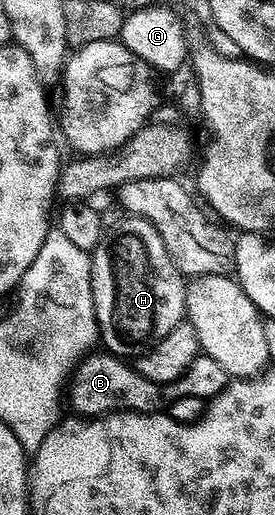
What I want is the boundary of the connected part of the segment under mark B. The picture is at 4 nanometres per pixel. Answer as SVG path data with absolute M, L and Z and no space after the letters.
M101 353L102 355L87 354L86 358L74 368L72 378L68 383L68 403L75 407L77 414L82 417L97 417L111 411L140 411L154 413L162 403L162 391L166 391L167 400L191 395L209 401L226 388L232 377L212 357L199 353L192 361L190 368L174 383L167 383L165 387L160 383L153 383L135 371L129 362L123 361L117 355Z

